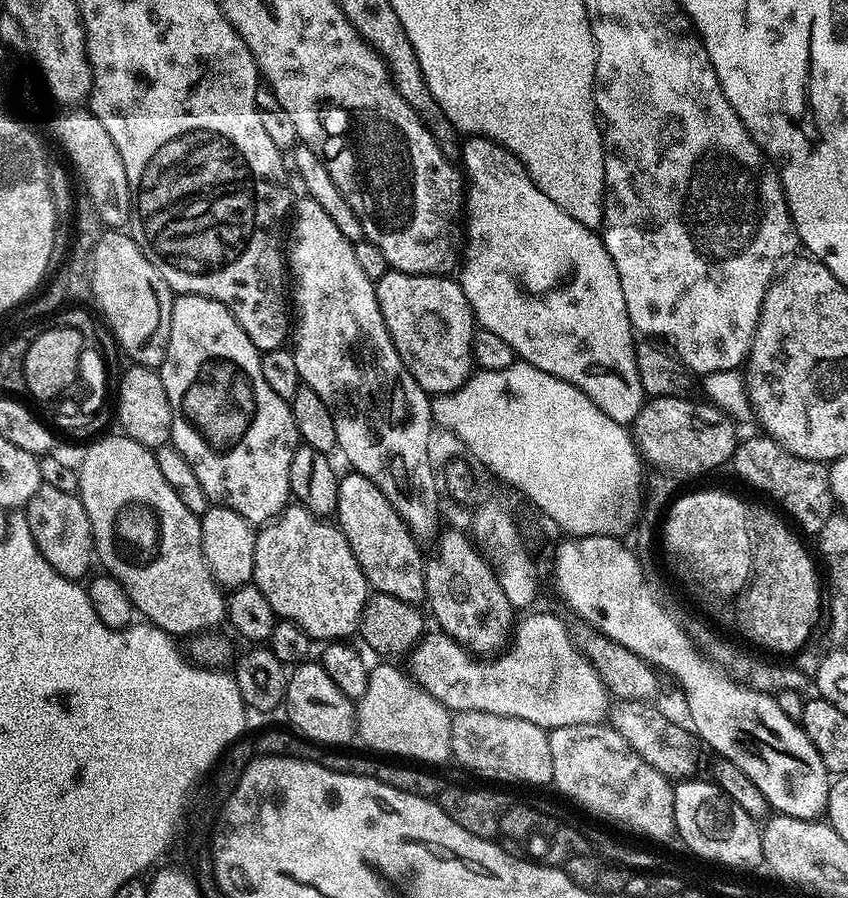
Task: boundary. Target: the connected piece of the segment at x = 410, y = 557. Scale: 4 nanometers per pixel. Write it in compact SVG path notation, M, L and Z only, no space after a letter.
M348 470L345 476L343 473L339 477L339 481L334 520L342 534L346 534L346 542L350 542L350 550L354 550L354 558L358 558L366 574L369 589L402 598L402 602L419 605L424 600L426 590L426 556L425 553L420 553L421 545L416 537L406 526L398 510L390 504L386 494L382 494L382 490L378 490L378 486L370 482L370 478L355 470Z

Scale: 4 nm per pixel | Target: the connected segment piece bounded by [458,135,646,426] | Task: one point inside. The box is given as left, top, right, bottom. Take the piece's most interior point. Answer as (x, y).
(546, 284)

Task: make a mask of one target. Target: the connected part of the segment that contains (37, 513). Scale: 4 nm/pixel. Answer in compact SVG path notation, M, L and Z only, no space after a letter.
M41 483L38 494L34 494L26 506L26 515L30 522L30 534L34 534L34 542L42 558L46 558L58 574L80 582L93 571L92 564L94 568L96 560L94 534L90 530L90 518L86 518L86 506L82 506L77 493L57 490L54 486Z

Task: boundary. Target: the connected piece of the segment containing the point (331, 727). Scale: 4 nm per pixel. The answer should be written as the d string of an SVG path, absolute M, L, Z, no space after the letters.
M305 662L291 669L284 704L288 708L289 722L308 740L317 740L320 744L348 744L357 735L356 704L334 686L330 674L326 674L319 662Z

